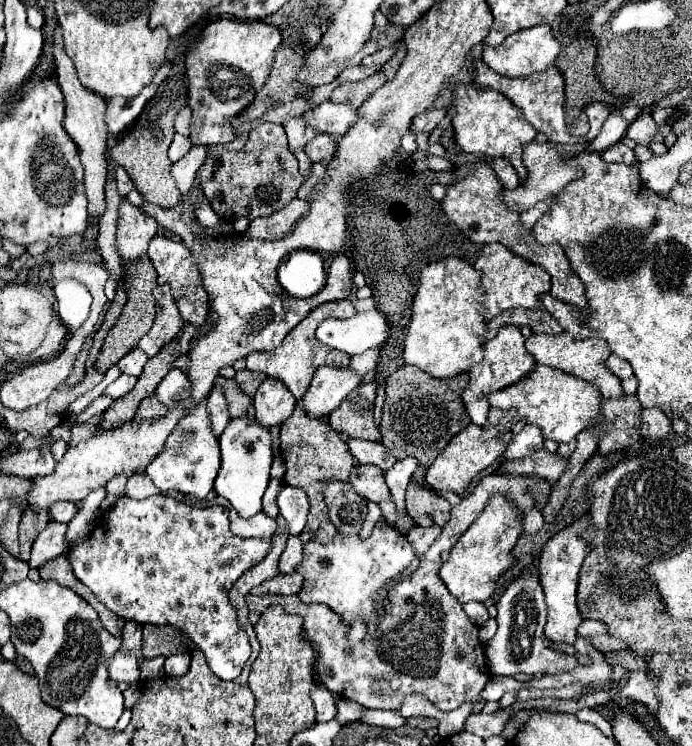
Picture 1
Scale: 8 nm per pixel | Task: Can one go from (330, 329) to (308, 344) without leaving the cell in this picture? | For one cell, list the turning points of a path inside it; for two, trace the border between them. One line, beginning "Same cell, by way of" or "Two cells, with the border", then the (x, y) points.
Two cells, with the border (351, 357), (319, 342), (315, 334), (316, 329), (323, 320), (327, 320), (327, 318), (347, 319), (355, 314)

